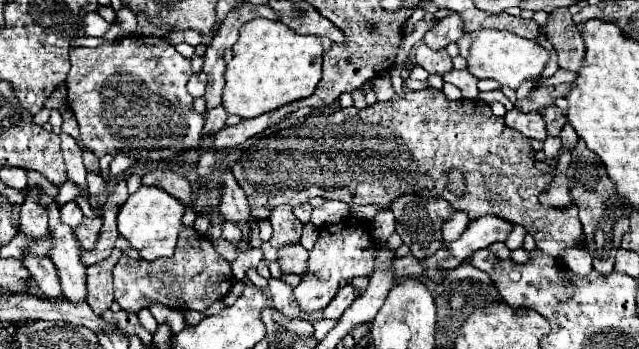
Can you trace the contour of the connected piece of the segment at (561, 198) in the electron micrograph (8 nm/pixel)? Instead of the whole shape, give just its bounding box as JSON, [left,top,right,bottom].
[538,152,574,208]

